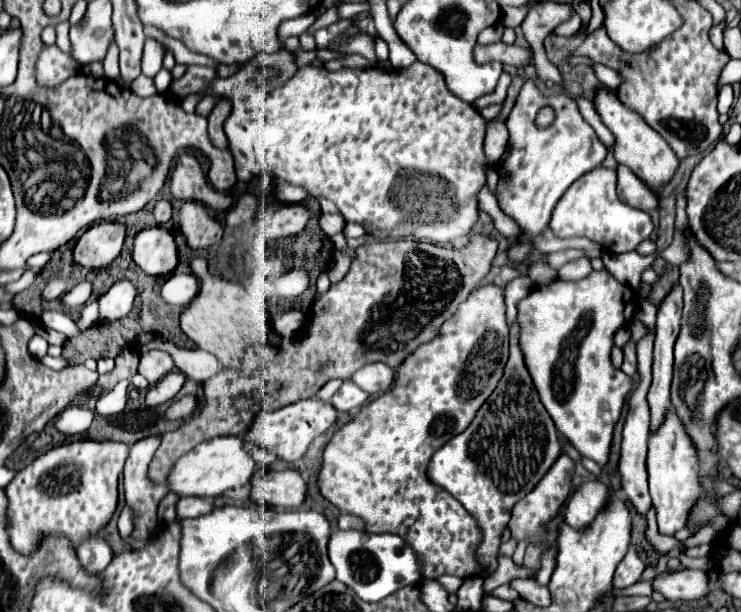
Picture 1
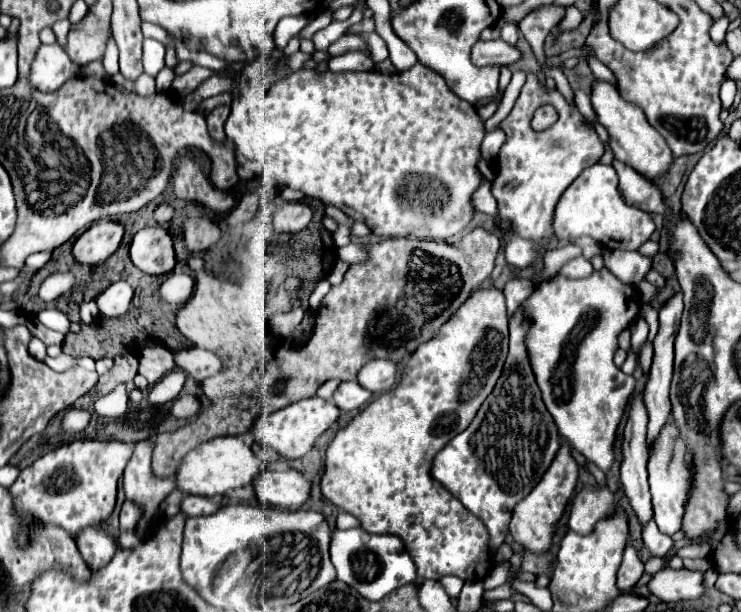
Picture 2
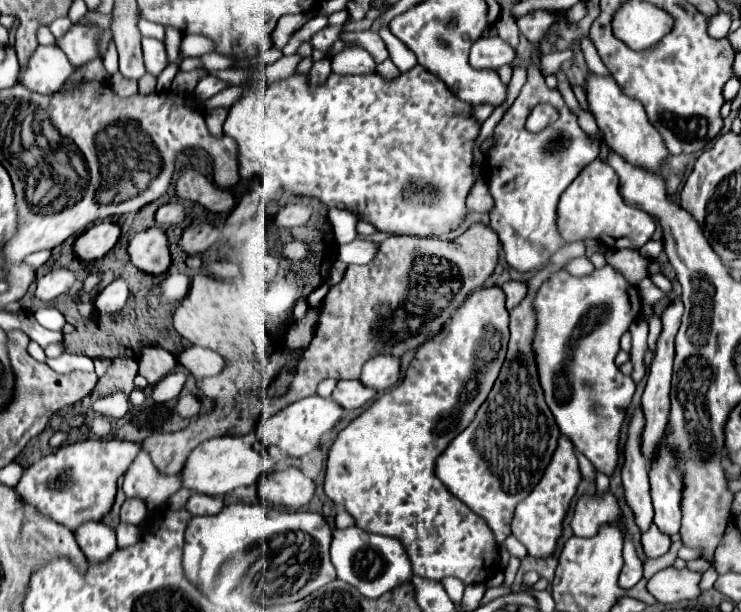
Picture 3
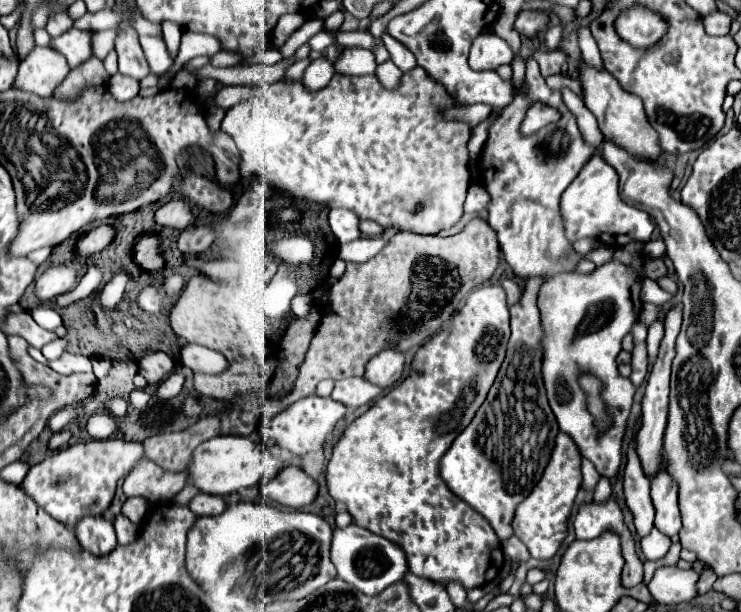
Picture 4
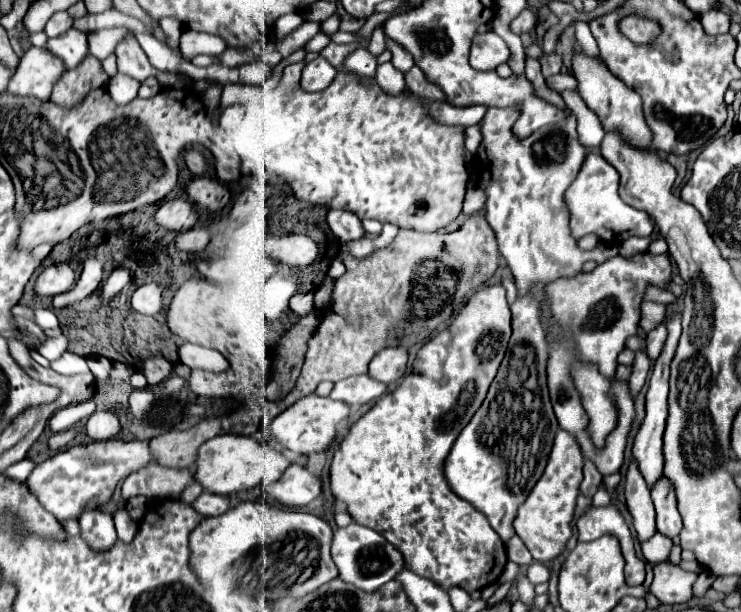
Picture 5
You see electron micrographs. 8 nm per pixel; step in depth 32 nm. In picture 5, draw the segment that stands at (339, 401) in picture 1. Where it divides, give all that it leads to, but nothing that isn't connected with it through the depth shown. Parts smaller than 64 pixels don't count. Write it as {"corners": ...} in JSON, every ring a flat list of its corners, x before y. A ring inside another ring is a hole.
{"corners":[[362,374,362,376,350,376,336,382,330,392,330,398,346,402,350,406,356,406,356,404,360,406,380,398,384,392,386,392,386,384,372,378,370,374]]}

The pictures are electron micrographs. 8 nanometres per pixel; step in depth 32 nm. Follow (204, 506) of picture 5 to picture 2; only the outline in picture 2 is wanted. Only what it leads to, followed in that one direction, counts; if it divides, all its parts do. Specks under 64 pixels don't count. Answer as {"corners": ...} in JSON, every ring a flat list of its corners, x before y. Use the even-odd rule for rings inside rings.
{"corners":[[186,496,182,502,182,512,188,516,206,516,220,510,220,502,216,498,206,496]]}

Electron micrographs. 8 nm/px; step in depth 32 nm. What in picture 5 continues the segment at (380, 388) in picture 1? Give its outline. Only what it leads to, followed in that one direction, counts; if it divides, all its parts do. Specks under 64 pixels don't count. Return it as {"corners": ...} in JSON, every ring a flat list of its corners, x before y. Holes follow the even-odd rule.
{"corners":[[388,346,372,358,368,372,370,376,376,376,376,380,392,384,404,376,406,364,408,364,408,350,404,346]]}

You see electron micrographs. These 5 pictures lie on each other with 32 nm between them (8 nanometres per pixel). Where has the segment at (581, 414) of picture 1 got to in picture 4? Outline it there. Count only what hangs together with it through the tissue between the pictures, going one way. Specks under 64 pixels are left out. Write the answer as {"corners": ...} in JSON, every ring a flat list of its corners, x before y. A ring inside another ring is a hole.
{"corners":[[642,256,642,266,638,270,620,260,610,260,590,274,554,276,542,284,538,294,544,328,544,382,550,408,556,414,560,430,574,438,582,456,606,478,616,476,622,464,622,442,634,396,632,382,618,374,616,356,622,350,622,338,630,334,632,326,638,322,642,282,646,278,656,282,664,276,668,276,664,258],[584,370,604,380,604,400,612,412,614,426,602,436,596,436,594,420,584,404,584,392,580,392,576,382,578,372]]}

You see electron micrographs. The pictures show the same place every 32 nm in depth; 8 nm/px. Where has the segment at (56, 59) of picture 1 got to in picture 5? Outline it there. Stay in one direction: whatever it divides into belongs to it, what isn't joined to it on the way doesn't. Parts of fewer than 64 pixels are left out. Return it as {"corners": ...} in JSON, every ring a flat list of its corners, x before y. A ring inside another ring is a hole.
{"corners":[[28,48,4,92,12,92,12,96,34,96,38,100,48,100,52,80,56,80,60,72,64,72,64,64,60,64,56,56,48,56,44,48]]}

